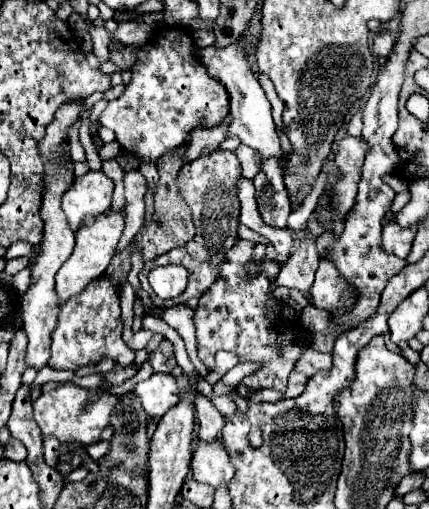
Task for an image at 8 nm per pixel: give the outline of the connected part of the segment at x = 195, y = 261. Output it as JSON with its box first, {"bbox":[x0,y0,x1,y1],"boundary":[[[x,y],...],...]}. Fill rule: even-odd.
{"bbox":[139,150,241,308],"boundary":[[[213,150],[209,156],[201,156],[193,162],[187,162],[177,178],[177,186],[181,190],[181,196],[185,202],[191,206],[193,212],[193,222],[197,228],[197,234],[193,240],[189,240],[181,248],[173,248],[173,252],[167,252],[165,256],[159,256],[157,260],[151,260],[143,266],[139,272],[139,280],[143,290],[147,290],[155,302],[157,308],[169,308],[177,302],[187,302],[189,298],[199,298],[211,284],[219,278],[219,266],[225,260],[225,252],[235,246],[237,242],[237,230],[239,230],[239,214],[241,214],[241,204],[237,198],[237,184],[241,180],[241,164],[235,156],[235,152],[229,150]],[[167,264],[181,264],[189,270],[189,284],[185,292],[179,298],[173,300],[161,300],[153,288],[147,282],[147,274],[157,268],[157,266],[167,266]]]}

